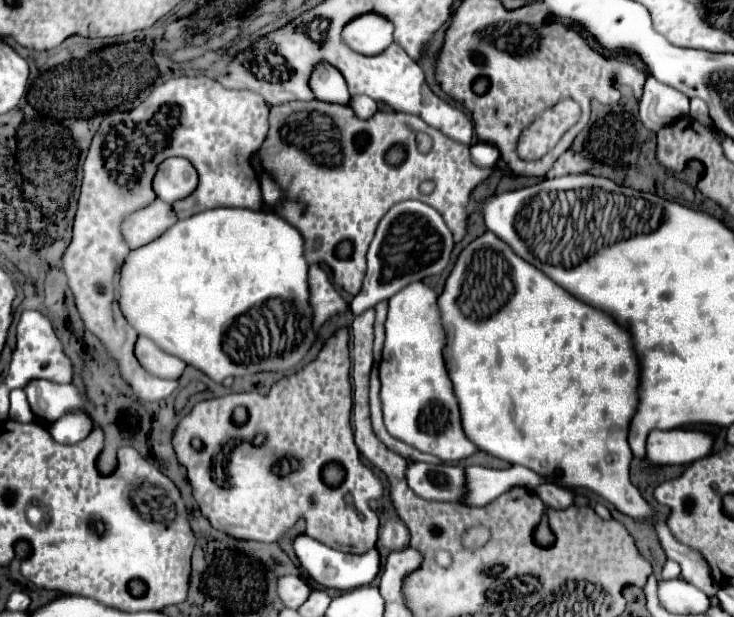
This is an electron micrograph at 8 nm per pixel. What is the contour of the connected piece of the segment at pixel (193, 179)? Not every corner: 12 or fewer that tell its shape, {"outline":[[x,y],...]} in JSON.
{"outline":[[168,158],[152,180],[156,198],[172,204],[196,190],[186,158]]}

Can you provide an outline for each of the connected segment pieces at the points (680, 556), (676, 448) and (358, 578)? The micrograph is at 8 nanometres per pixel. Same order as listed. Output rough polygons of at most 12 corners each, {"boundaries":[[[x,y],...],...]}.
{"boundaries":[[[666,522],[656,524],[662,548],[682,578],[716,596],[710,566],[700,552],[676,542]],[[701,429],[654,430],[646,458],[682,466],[706,458],[714,434]],[[300,534],[294,552],[314,582],[366,586],[380,570],[376,548],[346,554]]]}

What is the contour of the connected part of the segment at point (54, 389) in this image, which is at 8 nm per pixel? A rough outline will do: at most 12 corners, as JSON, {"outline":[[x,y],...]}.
{"outline":[[30,380],[24,386],[36,418],[54,422],[82,410],[72,384]]}

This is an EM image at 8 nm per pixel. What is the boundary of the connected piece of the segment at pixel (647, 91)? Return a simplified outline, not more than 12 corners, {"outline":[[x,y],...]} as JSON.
{"outline":[[648,76],[640,120],[652,132],[688,112],[688,98]]}

